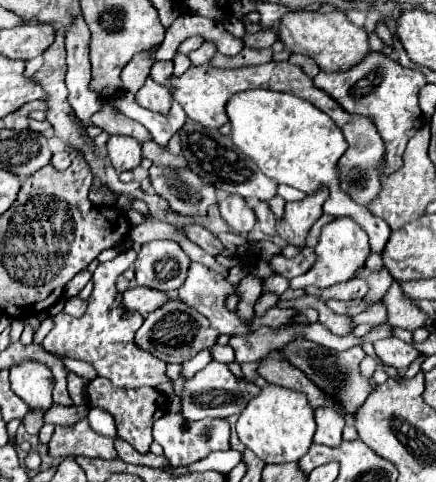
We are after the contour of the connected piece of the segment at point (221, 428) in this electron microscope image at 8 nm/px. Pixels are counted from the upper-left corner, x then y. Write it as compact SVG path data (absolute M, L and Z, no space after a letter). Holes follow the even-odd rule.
M168 412L154 424L154 440L164 448L164 456L168 458L170 466L186 466L192 462L198 462L206 458L214 450L230 450L230 426L226 420L216 418L216 420L202 420L202 422L186 422L180 418L180 414ZM228 442L228 446L224 444Z

